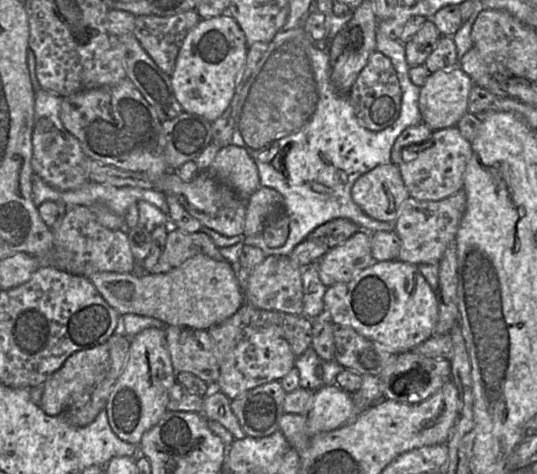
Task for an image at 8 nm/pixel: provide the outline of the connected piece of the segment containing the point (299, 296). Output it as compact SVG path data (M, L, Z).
M267 256L262 263L253 268L237 266L235 274L247 303L267 311L303 314L302 268L293 265L289 256Z

